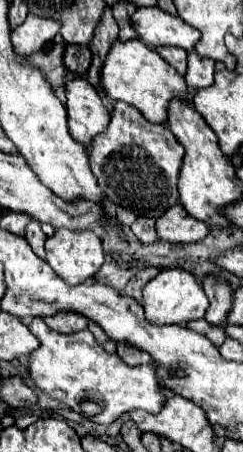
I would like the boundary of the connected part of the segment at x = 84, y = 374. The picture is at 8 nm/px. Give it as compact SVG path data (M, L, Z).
M39 316L31 320L29 330L39 340L39 348L31 352L27 366L35 388L47 392L51 398L63 402L83 418L89 418L97 424L111 424L121 414L135 408L145 412L161 410L165 396L161 394L161 384L157 382L153 364L135 368L125 366L125 362L121 362L115 354L105 354L89 330L65 336L51 330Z

